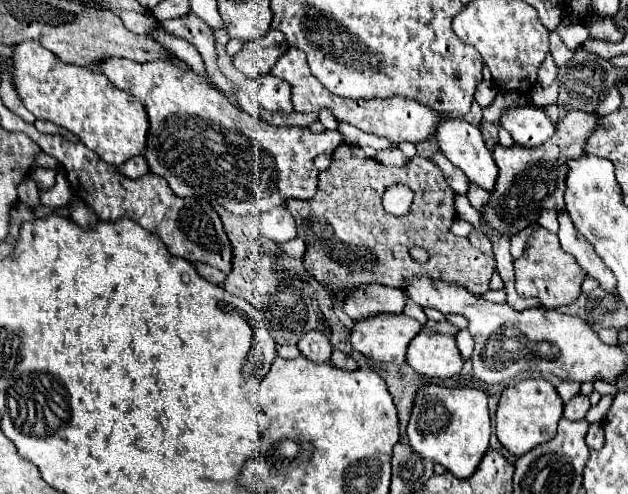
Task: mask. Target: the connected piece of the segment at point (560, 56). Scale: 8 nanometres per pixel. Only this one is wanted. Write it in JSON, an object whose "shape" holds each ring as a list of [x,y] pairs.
{"shape":[[[551,32],[551,36],[549,36],[549,48],[551,48],[551,56],[553,56],[557,68],[561,68],[569,58],[575,56],[575,52],[569,50],[569,48],[563,44],[563,40],[561,40],[561,36],[559,36],[557,32]]]}

